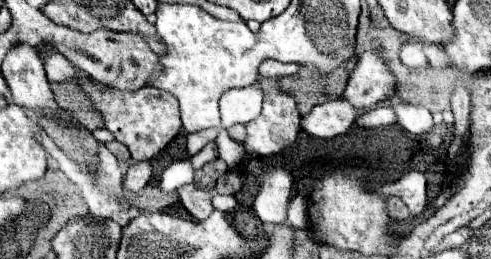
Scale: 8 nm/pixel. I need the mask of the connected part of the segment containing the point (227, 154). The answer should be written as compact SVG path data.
M223 130L219 136L217 136L217 146L219 146L219 156L227 162L227 166L233 170L233 168L237 168L237 164L241 162L241 158L243 158L243 154L245 154L245 150L241 148L241 144L237 144L235 140L231 140L229 138L229 134L227 134L227 130Z

